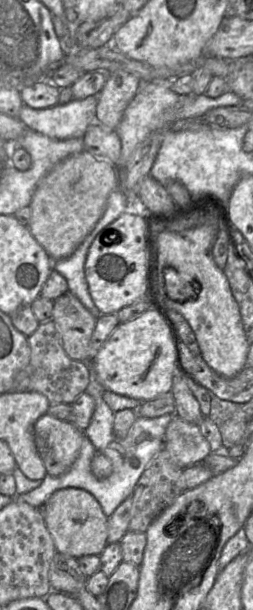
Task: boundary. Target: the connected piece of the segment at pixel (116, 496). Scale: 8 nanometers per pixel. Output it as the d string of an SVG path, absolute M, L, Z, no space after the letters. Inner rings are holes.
M86 361L86 363L89 371L89 385L86 392L93 397L95 410L89 426L84 431L85 436L76 461L66 473L56 477L47 475L39 487L16 497L36 508L43 508L54 492L68 488L66 486L77 486L74 488L84 489L92 494L101 505L104 514L110 517L117 507L133 494L147 466L164 449L166 429L173 414L155 418L137 417L127 436L123 439L118 438L113 430L115 413L103 399L105 388L97 379L93 361ZM97 452L105 455L112 463L112 473L106 479L98 479L91 471L91 462Z

